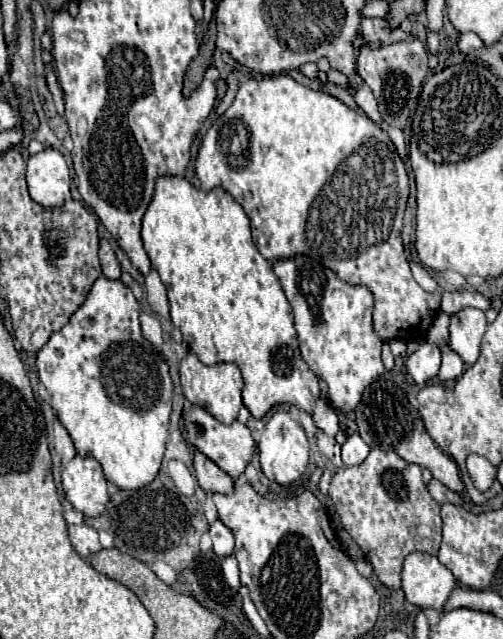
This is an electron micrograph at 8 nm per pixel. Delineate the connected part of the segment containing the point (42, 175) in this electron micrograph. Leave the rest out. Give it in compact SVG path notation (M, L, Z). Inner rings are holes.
M45 148L27 162L29 196L45 206L61 206L69 194L71 172L63 154L55 148Z

